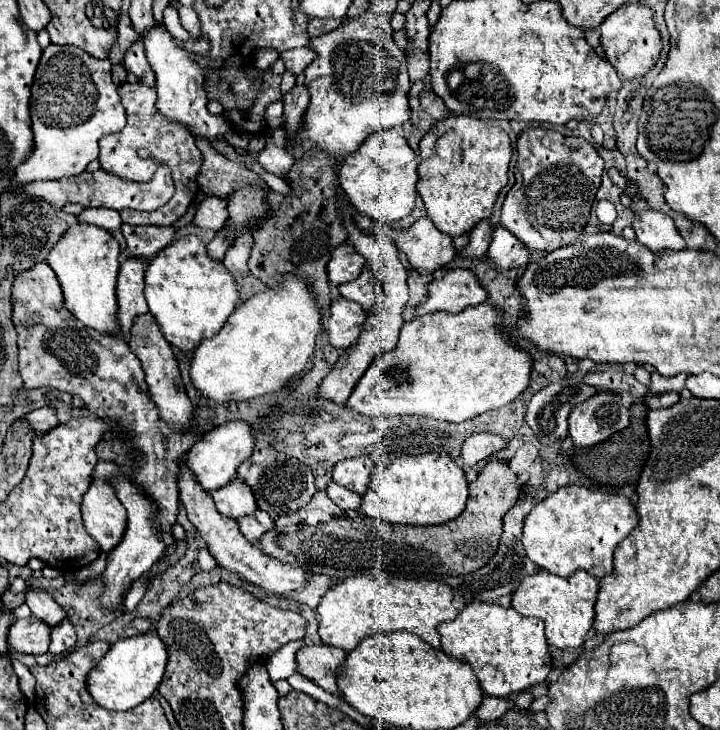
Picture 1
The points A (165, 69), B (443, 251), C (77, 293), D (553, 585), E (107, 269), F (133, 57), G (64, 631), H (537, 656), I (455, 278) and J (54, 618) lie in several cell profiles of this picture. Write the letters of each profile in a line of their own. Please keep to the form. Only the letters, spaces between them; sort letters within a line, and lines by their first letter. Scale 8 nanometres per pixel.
A
B
C E
D
F
G
H
I
J

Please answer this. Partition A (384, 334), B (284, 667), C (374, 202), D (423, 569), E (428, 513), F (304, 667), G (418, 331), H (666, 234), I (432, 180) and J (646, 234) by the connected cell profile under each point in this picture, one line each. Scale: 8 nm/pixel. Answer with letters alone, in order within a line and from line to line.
A
B
C
D
E
F
G
H J
I

